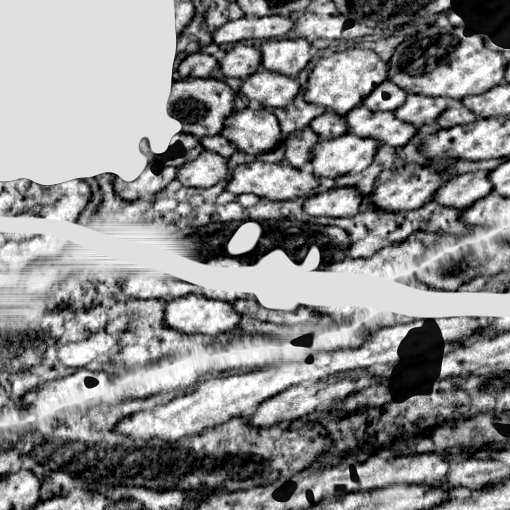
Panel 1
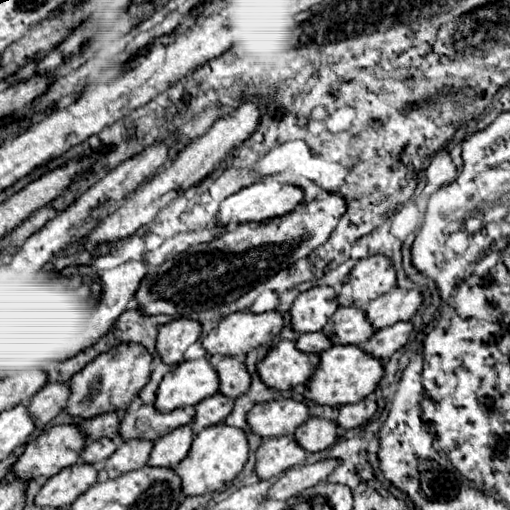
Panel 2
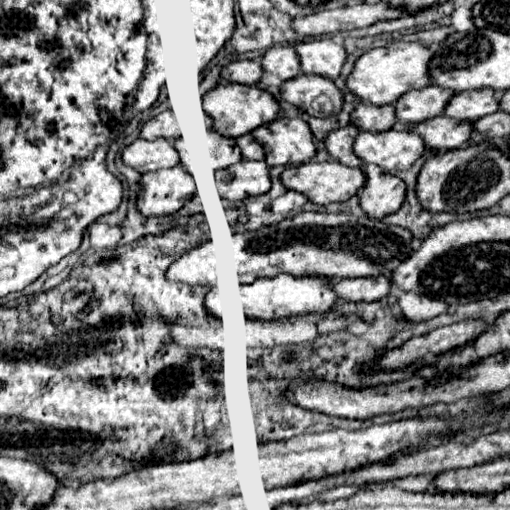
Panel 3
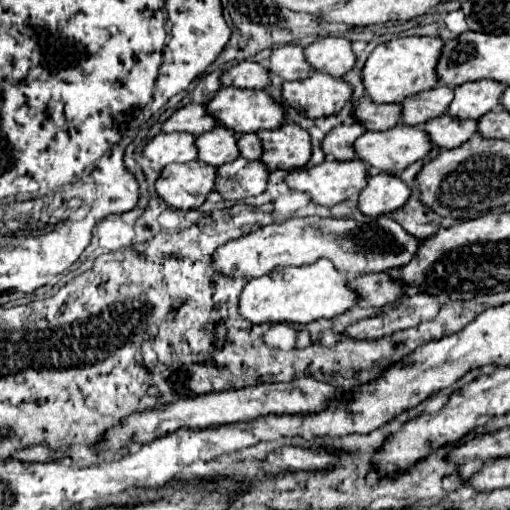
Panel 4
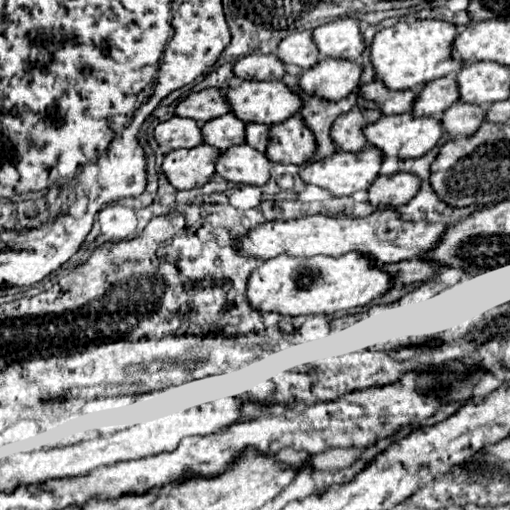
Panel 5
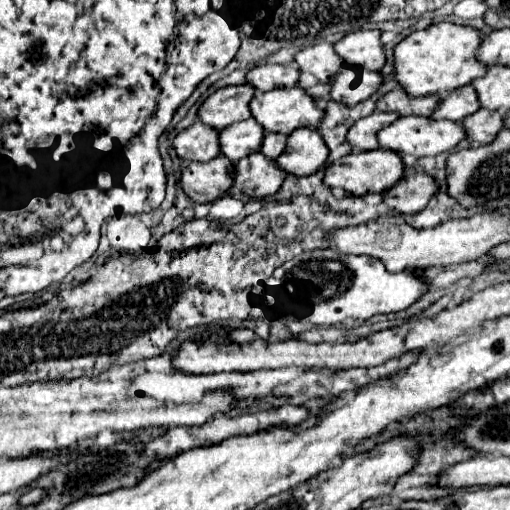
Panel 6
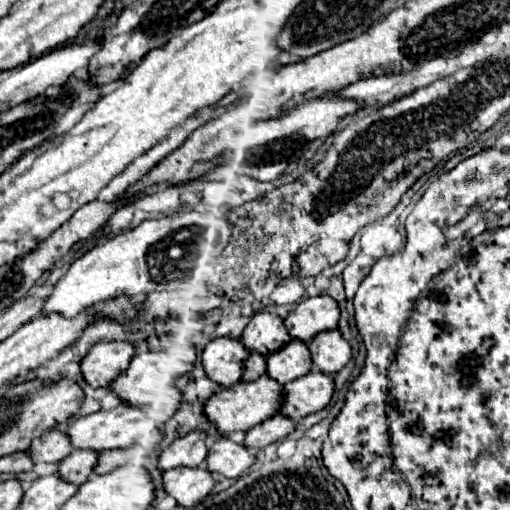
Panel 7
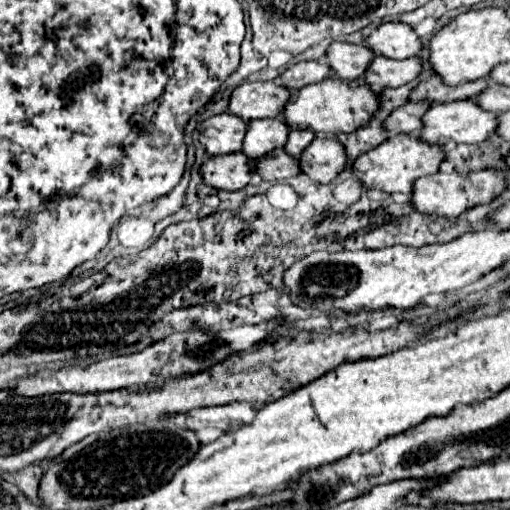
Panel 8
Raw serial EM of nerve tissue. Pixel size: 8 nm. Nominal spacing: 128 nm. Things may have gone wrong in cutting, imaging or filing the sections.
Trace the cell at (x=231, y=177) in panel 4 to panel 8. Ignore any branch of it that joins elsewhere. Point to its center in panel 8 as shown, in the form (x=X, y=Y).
(x=279, y=166)

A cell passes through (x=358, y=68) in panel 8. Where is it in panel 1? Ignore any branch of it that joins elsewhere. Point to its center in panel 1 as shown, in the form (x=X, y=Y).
(x=244, y=61)

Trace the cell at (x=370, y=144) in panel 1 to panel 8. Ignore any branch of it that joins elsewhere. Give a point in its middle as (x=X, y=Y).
(x=461, y=122)

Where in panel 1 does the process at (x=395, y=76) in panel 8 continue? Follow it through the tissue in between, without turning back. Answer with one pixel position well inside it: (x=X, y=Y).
(x=273, y=90)

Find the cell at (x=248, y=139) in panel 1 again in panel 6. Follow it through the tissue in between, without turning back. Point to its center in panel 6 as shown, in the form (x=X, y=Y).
(x=306, y=152)

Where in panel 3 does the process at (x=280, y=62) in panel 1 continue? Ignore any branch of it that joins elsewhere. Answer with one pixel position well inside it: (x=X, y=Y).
(x=324, y=57)

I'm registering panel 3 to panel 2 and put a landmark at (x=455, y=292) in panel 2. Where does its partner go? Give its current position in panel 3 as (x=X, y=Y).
(x=77, y=151)

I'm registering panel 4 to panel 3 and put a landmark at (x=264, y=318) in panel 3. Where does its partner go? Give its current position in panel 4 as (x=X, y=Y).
(x=254, y=320)

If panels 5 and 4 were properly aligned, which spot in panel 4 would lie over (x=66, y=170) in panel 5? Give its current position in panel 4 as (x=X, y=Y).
(x=69, y=178)

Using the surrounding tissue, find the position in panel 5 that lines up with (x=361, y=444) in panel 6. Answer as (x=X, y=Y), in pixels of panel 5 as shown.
(x=366, y=456)

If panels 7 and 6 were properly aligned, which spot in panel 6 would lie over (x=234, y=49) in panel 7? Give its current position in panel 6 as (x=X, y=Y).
(x=221, y=464)

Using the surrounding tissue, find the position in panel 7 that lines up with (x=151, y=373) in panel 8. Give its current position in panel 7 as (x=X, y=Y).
(x=327, y=109)

